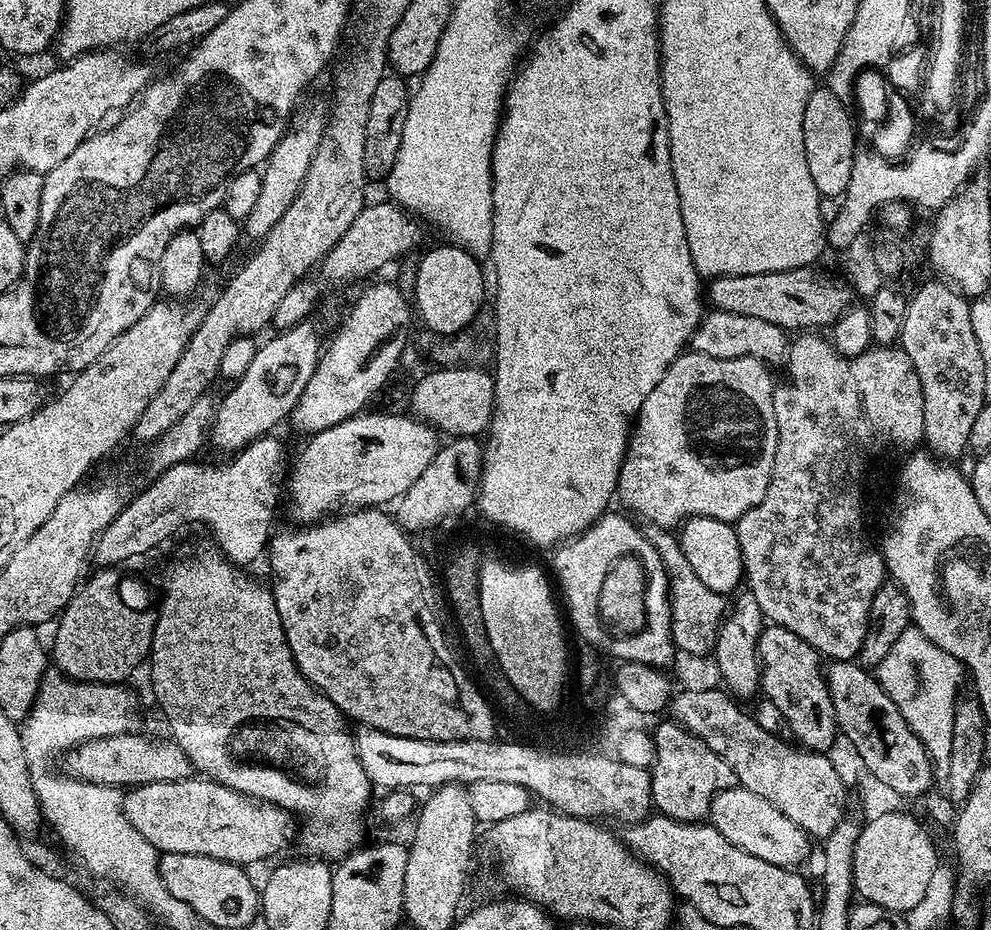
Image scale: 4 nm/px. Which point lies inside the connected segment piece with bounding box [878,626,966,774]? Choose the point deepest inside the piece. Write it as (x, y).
(922, 680)

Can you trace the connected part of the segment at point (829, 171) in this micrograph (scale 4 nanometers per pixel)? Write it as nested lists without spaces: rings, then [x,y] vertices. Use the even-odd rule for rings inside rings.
[[[827,86],[813,87],[810,98],[806,98],[806,114],[802,114],[802,142],[806,142],[806,167],[810,169],[810,178],[814,178],[814,186],[820,191],[821,197],[843,197],[844,191],[850,186],[850,170],[854,170],[854,158],[858,151],[858,145],[856,145],[856,128],[852,125],[852,116],[848,111],[850,111],[849,105],[834,98],[834,94]]]

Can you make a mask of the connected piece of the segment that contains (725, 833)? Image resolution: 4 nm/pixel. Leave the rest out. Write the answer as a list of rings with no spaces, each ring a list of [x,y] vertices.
[[[740,785],[720,791],[712,799],[708,820],[728,842],[772,865],[796,868],[810,854],[812,840],[808,833],[802,831],[776,807],[771,806],[766,798],[761,798]]]

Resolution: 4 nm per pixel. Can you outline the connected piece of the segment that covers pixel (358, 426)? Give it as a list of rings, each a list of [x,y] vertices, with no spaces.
[[[365,410],[359,416],[346,418],[346,422],[338,422],[338,426],[315,433],[297,454],[296,461],[291,461],[286,477],[286,502],[288,498],[288,508],[296,522],[306,525],[345,510],[388,506],[384,504],[403,498],[422,470],[430,466],[438,447],[437,429],[412,414],[395,416],[392,412],[372,411]]]

